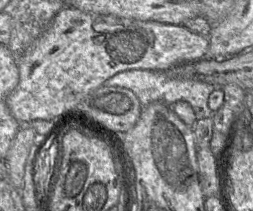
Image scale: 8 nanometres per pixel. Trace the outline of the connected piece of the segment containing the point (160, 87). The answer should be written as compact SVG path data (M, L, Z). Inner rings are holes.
M127 70L117 73L113 77L107 79L103 86L123 87L131 90L137 96L142 106L146 106L153 102L164 102L171 106L175 102L181 100L186 101L191 105L197 120L213 116L213 112L208 107L208 99L209 95L217 87L210 83L196 80L177 80L168 76L165 71Z

